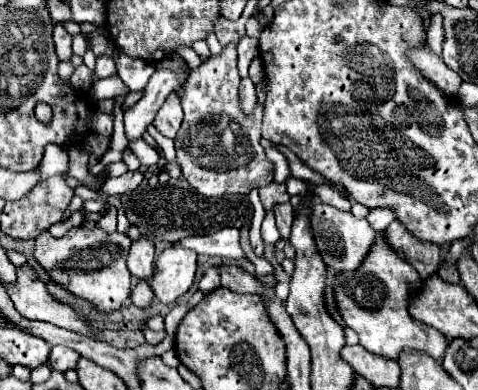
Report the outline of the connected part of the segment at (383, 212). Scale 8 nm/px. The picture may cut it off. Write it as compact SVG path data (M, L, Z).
M380 207L380 209L374 209L370 211L370 215L366 217L370 221L370 227L378 233L382 233L394 219L396 219L396 213L392 209L386 209L386 207Z

